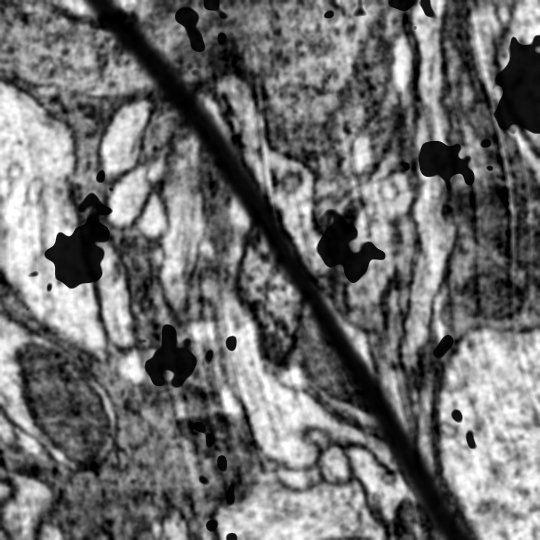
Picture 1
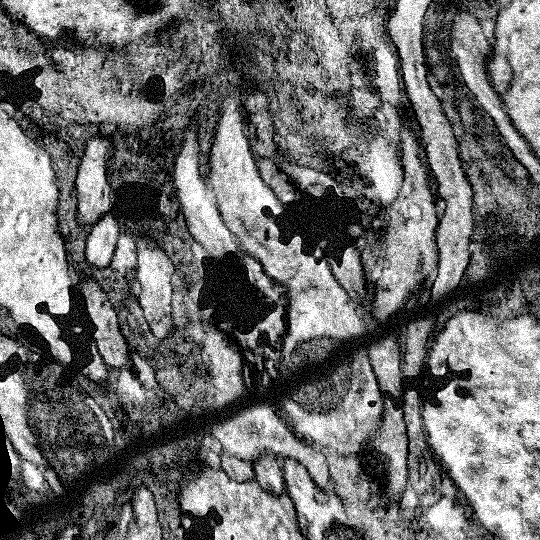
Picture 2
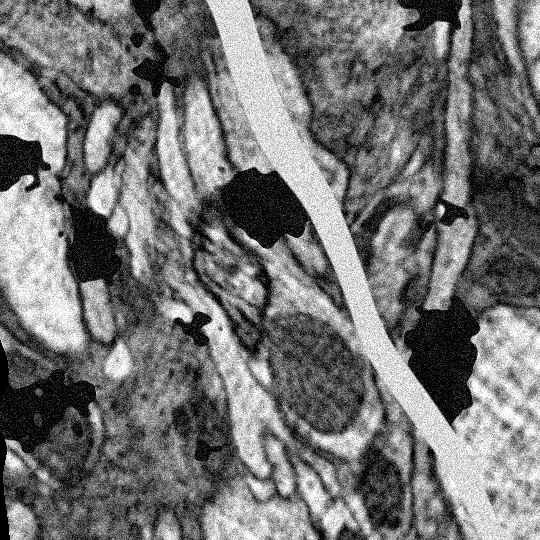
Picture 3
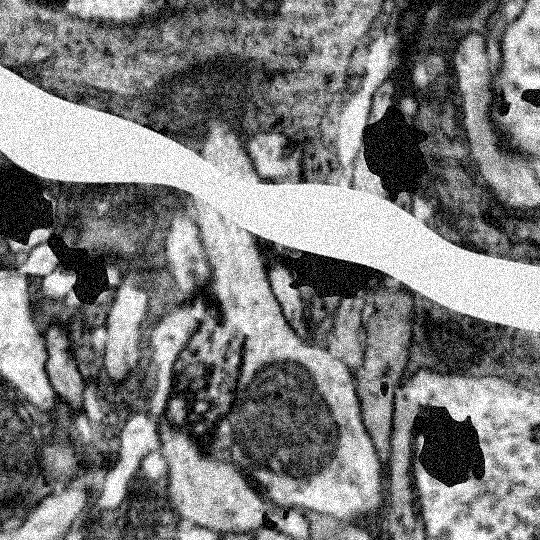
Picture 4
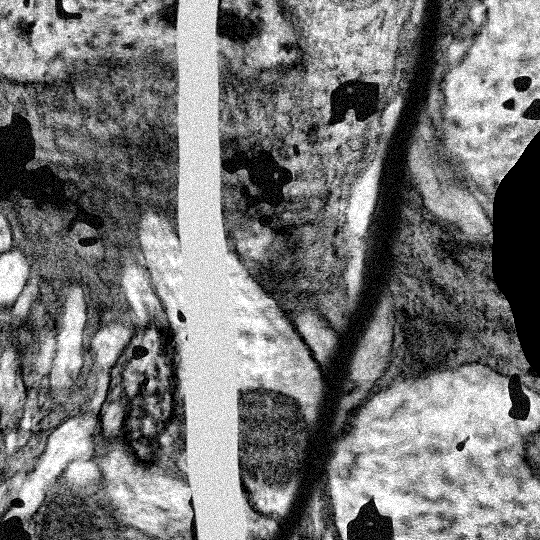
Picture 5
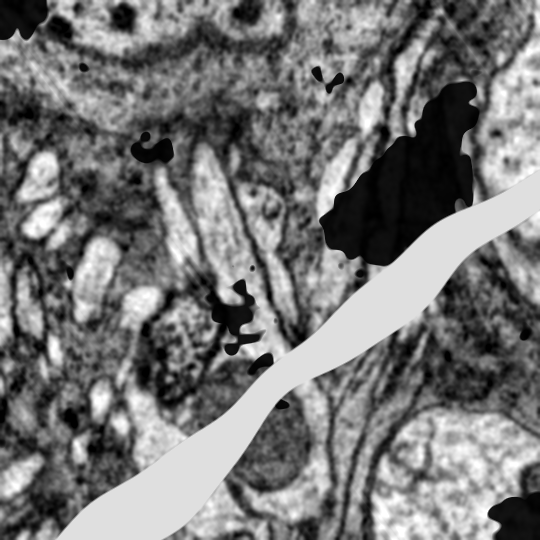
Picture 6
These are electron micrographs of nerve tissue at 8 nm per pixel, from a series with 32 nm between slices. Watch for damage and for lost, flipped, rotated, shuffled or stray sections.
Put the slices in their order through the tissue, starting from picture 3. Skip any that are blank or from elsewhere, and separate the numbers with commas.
3, 1, 2, 6, 4, 5

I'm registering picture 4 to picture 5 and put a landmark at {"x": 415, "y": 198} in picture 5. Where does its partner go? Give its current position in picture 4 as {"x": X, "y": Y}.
{"x": 472, "y": 162}

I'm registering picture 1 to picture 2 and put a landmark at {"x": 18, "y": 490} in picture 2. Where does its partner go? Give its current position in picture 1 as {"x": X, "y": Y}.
{"x": 19, "y": 458}

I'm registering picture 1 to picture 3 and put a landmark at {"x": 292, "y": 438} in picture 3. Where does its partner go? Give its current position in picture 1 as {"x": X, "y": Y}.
{"x": 336, "y": 422}

